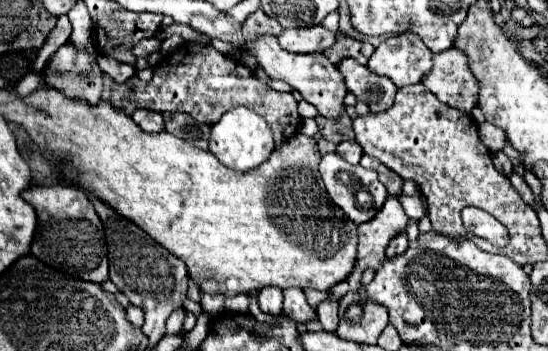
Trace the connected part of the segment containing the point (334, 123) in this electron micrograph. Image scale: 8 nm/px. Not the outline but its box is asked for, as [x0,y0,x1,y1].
[315,113,353,143]

